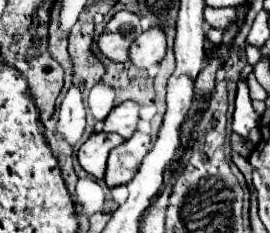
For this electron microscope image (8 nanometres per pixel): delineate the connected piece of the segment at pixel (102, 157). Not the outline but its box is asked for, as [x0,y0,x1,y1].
[78,133,126,179]

